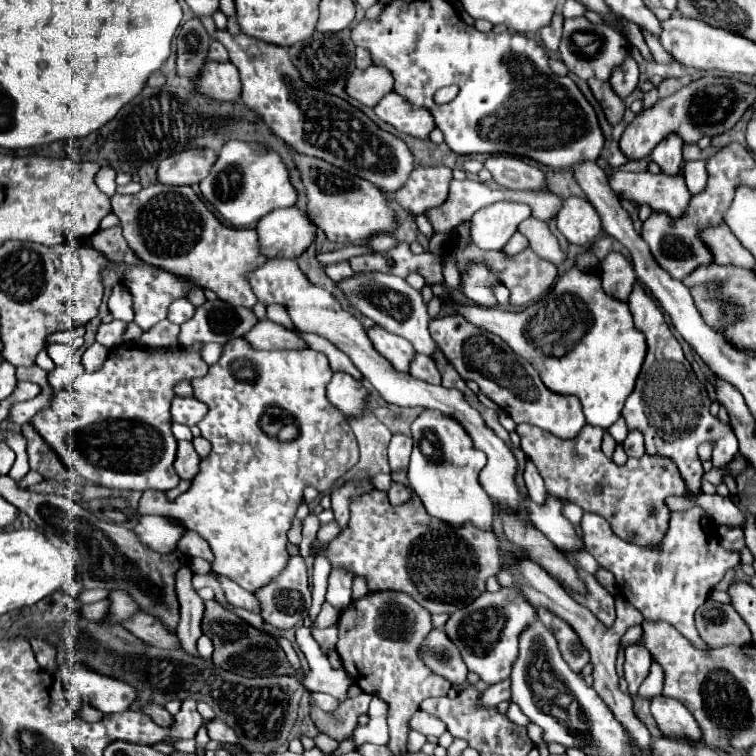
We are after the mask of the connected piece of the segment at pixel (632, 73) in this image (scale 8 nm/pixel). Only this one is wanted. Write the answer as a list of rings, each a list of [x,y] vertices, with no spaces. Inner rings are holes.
[[[632,57],[626,59],[626,63],[614,67],[612,77],[610,77],[610,85],[618,95],[622,95],[622,99],[626,99],[636,89],[636,85],[638,85],[638,65]]]

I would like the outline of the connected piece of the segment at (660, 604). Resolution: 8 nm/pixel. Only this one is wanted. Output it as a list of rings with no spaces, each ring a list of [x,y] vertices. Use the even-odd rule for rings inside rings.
[[[690,507],[670,515],[668,531],[656,547],[640,547],[622,541],[612,533],[606,519],[596,513],[584,513],[582,533],[586,551],[608,569],[618,583],[624,599],[634,605],[648,621],[666,621],[674,625],[696,647],[706,649],[694,627],[694,611],[704,597],[724,579],[725,573],[740,563],[740,553],[725,550],[716,535],[710,535],[709,524],[702,520],[702,507]]]

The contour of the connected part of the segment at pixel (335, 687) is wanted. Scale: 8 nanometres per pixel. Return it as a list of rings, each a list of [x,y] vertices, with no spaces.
[[[300,627],[296,631],[296,645],[304,653],[306,663],[308,663],[302,675],[302,685],[308,691],[314,691],[314,693],[322,691],[322,693],[334,695],[336,699],[344,701],[352,679],[346,675],[346,671],[332,669],[332,665],[328,663],[328,657],[322,655],[308,627]]]

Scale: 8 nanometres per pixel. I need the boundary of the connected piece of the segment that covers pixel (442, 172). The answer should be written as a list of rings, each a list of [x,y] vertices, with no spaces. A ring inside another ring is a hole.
[[[418,167],[412,179],[390,197],[396,199],[406,211],[424,213],[426,209],[440,207],[448,197],[452,171],[448,167]]]

